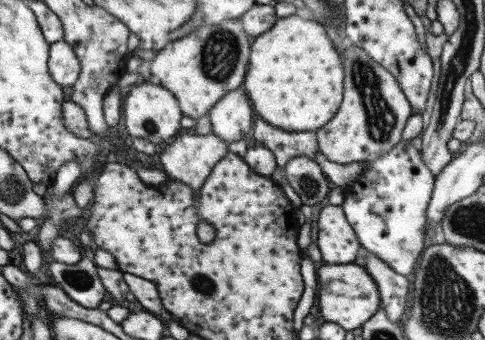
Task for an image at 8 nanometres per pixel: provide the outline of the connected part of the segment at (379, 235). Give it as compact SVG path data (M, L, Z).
M409 141L396 143L388 152L368 162L368 168L362 172L362 176L360 175L348 185L348 188L346 187L343 201L339 204L361 246L402 276L408 276L410 272L413 272L424 248L424 235L426 234L424 213L435 177L424 166L419 151L410 145Z

